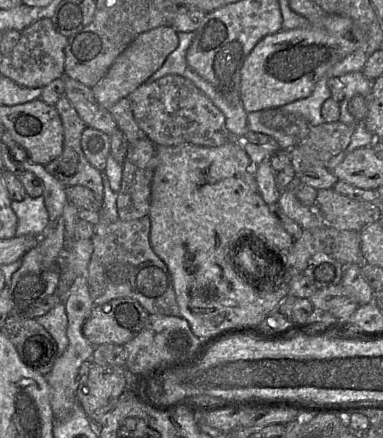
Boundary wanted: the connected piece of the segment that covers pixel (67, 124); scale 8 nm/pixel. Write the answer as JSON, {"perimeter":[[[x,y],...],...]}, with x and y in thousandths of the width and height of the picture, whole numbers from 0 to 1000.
{"perimeter":[[[172,219],[144,237],[164,288],[164,345],[159,354],[115,379],[120,390],[175,425],[219,425],[235,432],[256,461],[269,463],[266,400],[225,363],[211,311],[227,290]]]}

